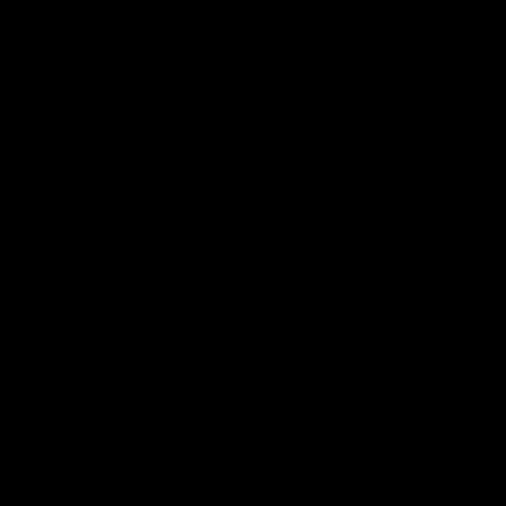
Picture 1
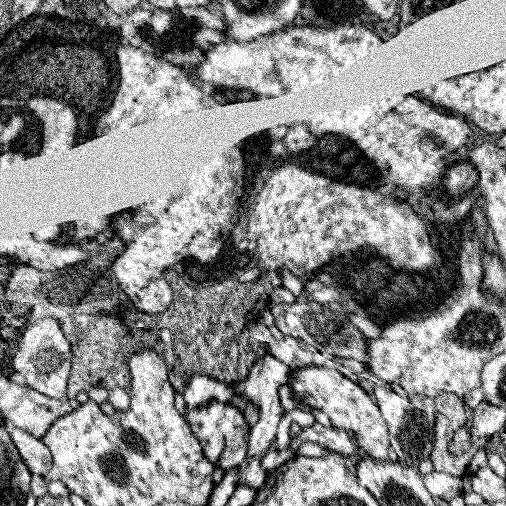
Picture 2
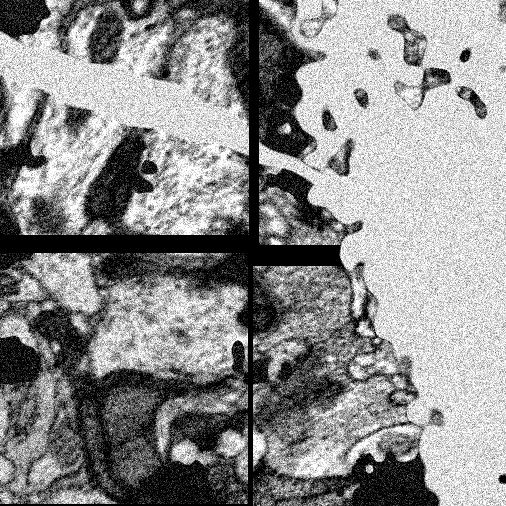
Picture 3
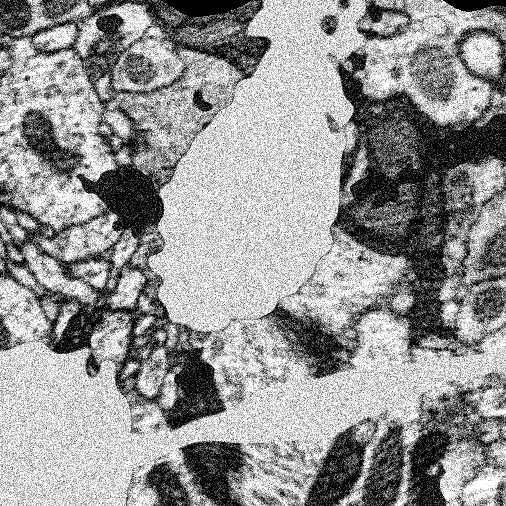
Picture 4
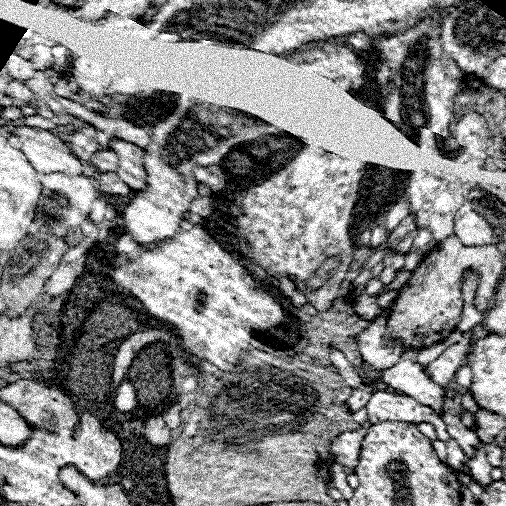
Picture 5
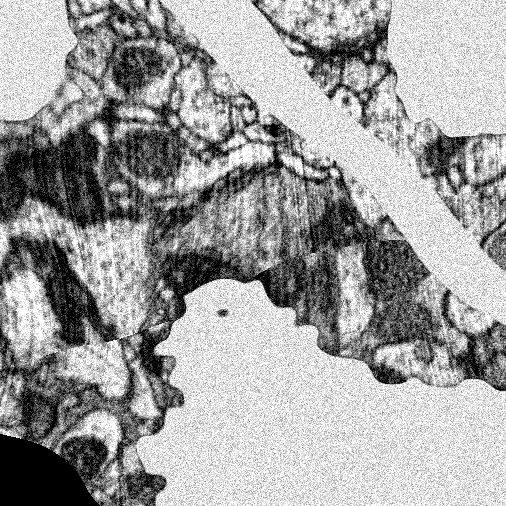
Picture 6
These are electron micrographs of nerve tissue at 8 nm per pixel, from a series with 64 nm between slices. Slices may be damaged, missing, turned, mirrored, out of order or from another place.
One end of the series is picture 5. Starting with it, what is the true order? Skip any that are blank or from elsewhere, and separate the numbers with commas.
5, 4, 3, 2, 6

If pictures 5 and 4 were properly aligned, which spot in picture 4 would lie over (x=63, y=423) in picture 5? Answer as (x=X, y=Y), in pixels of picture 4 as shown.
(x=415, y=76)

